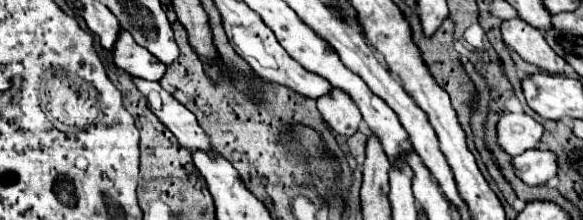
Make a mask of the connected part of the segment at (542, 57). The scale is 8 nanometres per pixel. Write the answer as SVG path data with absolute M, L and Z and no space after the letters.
M520 18L504 20L502 22L502 40L506 42L508 48L516 50L520 54L520 58L542 68L544 72L550 72L550 74L564 72L566 60L556 56L556 52L552 52L552 48L546 44L544 34L540 30L532 28L530 24L526 24L524 20L520 20Z

